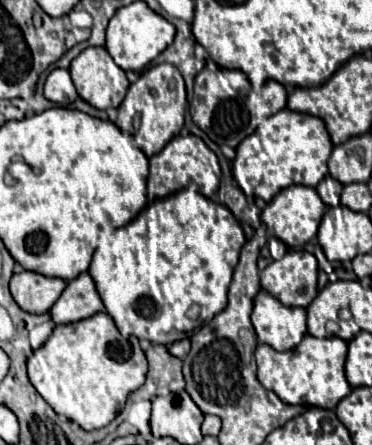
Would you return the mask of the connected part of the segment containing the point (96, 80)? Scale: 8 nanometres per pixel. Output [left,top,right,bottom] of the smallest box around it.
[70,46,128,110]

